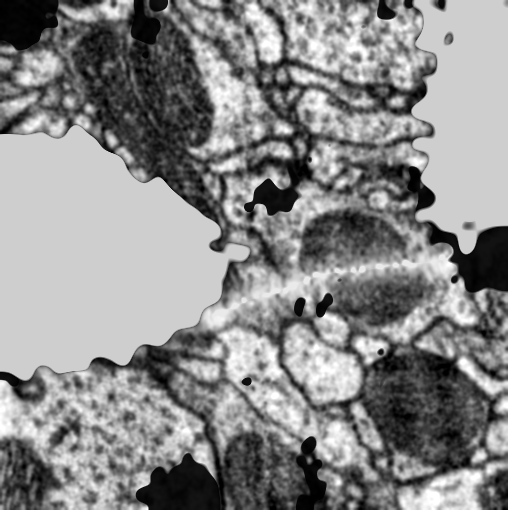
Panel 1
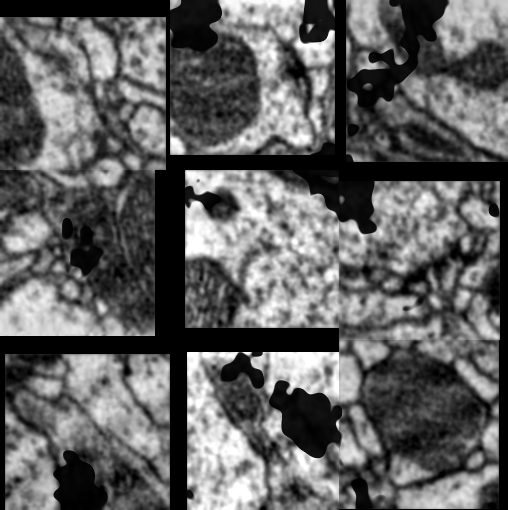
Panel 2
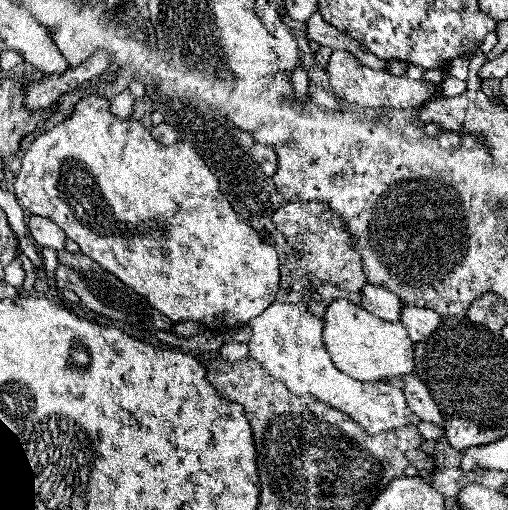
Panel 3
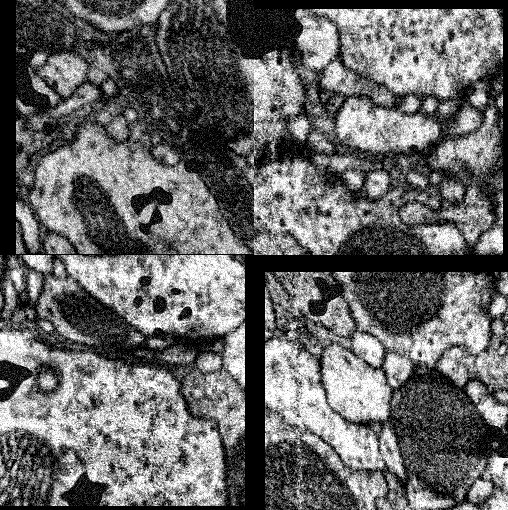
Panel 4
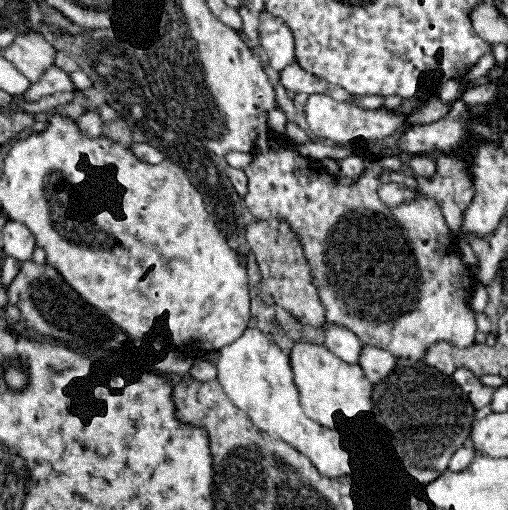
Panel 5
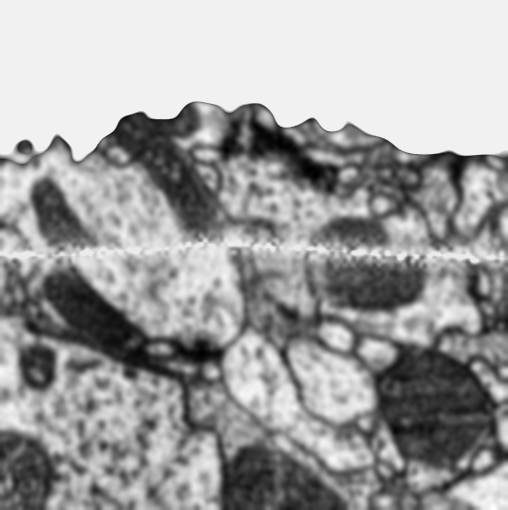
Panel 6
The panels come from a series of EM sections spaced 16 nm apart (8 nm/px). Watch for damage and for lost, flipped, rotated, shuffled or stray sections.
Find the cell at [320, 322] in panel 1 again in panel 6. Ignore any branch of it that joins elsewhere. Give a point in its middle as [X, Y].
[333, 333]

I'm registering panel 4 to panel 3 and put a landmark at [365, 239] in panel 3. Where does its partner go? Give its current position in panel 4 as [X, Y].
[349, 287]

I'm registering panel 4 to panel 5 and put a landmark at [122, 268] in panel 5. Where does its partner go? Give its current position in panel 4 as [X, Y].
[128, 270]

